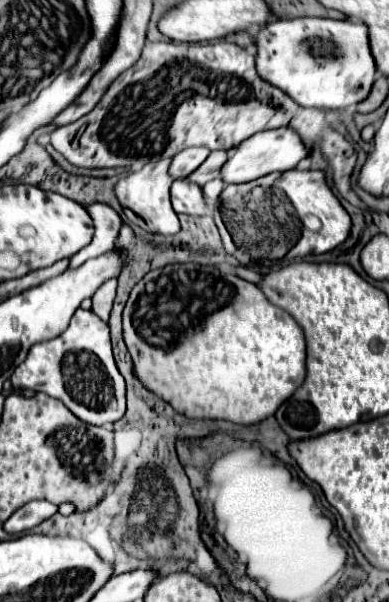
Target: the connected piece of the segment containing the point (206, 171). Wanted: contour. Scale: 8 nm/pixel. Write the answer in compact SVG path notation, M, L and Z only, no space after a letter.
M212 151L212 155L188 177L188 181L194 181L198 185L206 185L208 181L216 179L220 175L222 165L228 159L228 151Z

